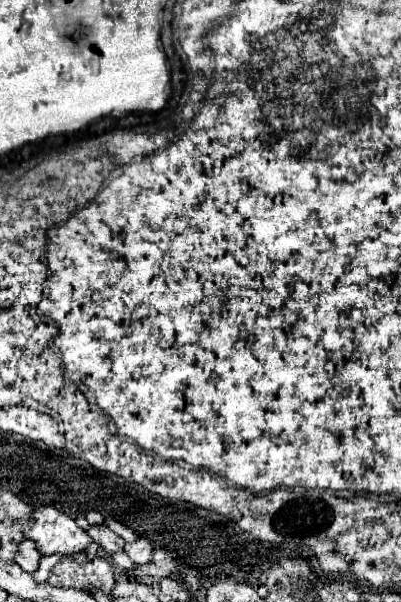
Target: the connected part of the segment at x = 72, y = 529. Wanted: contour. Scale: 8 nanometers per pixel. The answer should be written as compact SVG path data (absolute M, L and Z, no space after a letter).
M52 505L34 509L28 519L22 519L22 523L24 537L36 543L40 555L60 553L64 557L74 557L92 543L90 535L82 531L70 515Z

